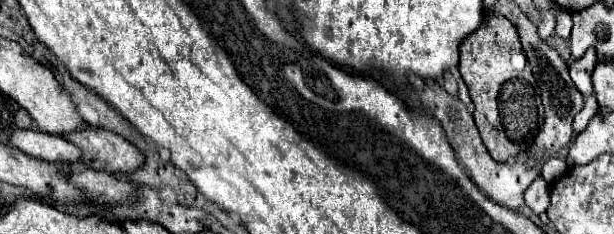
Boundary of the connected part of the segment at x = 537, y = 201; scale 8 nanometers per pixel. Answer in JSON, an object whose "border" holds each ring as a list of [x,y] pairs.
{"border":[[[538,177],[524,193],[524,199],[526,199],[526,205],[536,213],[536,215],[542,215],[548,205],[550,205],[550,195],[548,195],[548,183]]]}

